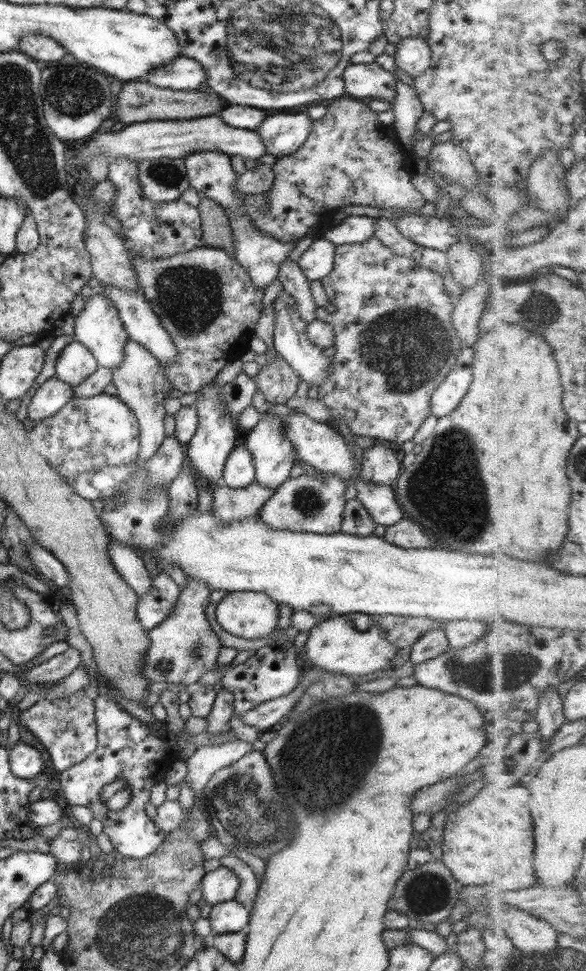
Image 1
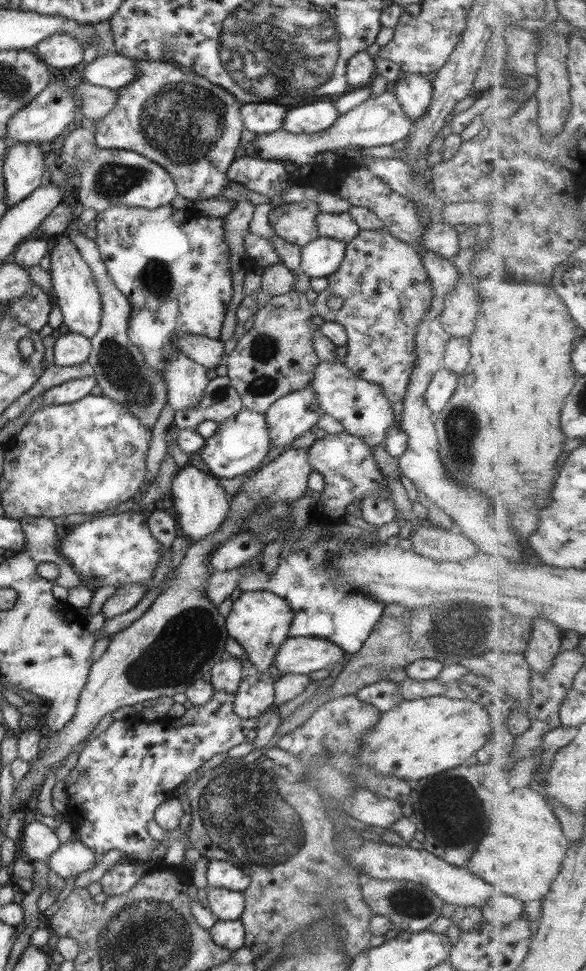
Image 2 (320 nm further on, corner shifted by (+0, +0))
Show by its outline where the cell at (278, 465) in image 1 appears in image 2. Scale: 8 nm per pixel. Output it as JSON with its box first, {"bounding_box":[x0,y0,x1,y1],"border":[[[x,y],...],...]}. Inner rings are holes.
{"bounding_box":[264,384,322,448],"border":[[[309,384],[276,398],[264,412],[271,448],[287,446],[303,432],[315,429],[322,413]]]}

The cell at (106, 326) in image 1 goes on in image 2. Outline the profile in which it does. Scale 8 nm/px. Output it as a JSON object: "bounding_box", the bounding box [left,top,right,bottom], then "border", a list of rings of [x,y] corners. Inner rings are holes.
{"bounding_box":[48,235,100,339],"border":[[[57,235],[53,239],[53,248],[48,254],[51,263],[48,274],[51,277],[51,287],[53,287],[56,296],[56,306],[62,314],[62,322],[69,331],[91,339],[100,325],[99,291],[95,287],[95,281],[91,277],[89,267],[85,265],[85,261],[81,259],[79,252],[68,238]]]}

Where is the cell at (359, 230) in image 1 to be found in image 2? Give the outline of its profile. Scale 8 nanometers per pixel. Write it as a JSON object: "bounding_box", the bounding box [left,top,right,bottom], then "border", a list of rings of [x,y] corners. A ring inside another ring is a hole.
{"bounding_box":[314,212,360,244],"border":[[[347,212],[341,214],[319,213],[314,218],[314,225],[318,237],[333,238],[346,244],[351,242],[360,230]]]}

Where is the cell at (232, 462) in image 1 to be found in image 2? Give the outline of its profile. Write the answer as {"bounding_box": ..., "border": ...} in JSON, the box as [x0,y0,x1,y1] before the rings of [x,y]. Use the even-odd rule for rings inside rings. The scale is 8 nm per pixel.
{"bounding_box":[199,406,270,478],"border":[[[242,406],[233,416],[216,423],[214,434],[205,439],[199,458],[211,475],[218,478],[233,478],[255,469],[259,462],[266,458],[270,448],[265,415]]]}

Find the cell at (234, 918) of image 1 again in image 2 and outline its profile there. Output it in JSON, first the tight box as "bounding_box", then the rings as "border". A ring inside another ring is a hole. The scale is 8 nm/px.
{"bounding_box":[205,885,244,920],"border":[[[206,885],[205,900],[209,905],[209,912],[217,920],[238,919],[244,907],[242,892],[222,889]]]}

